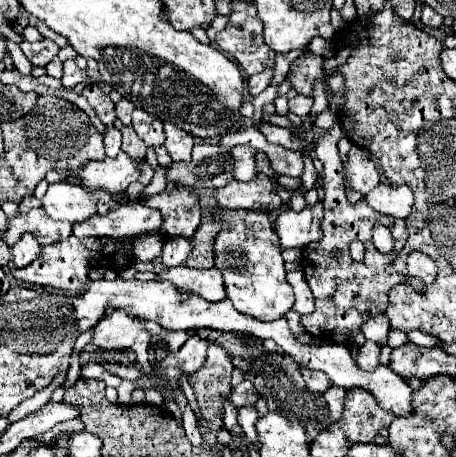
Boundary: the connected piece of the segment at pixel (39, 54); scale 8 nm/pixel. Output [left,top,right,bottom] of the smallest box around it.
[21,38,59,66]

